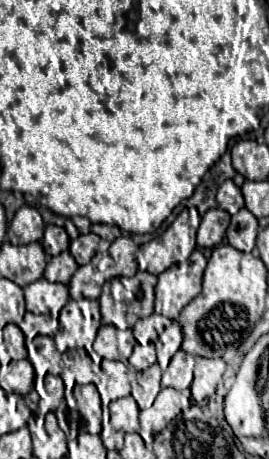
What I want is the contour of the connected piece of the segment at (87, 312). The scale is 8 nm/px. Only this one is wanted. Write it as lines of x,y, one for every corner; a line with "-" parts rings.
73,300
64,306
59,315
60,331
53,337
60,353
69,349
82,348
96,338
101,326
98,300

